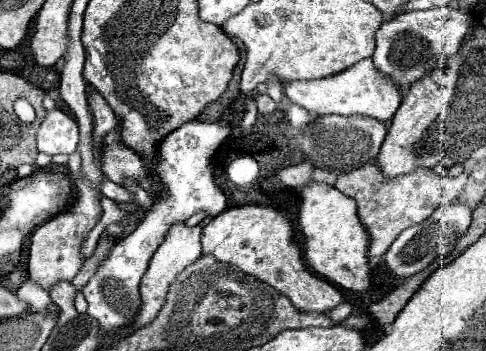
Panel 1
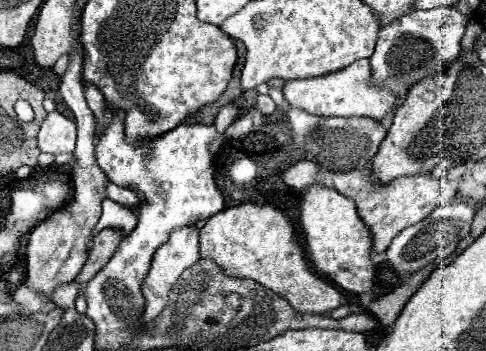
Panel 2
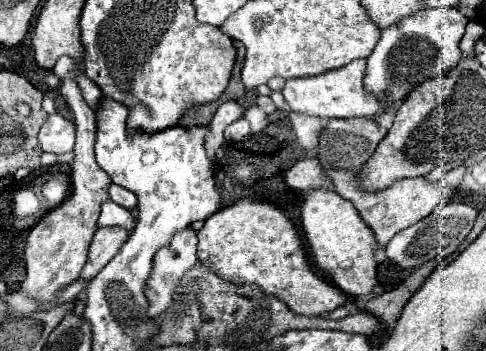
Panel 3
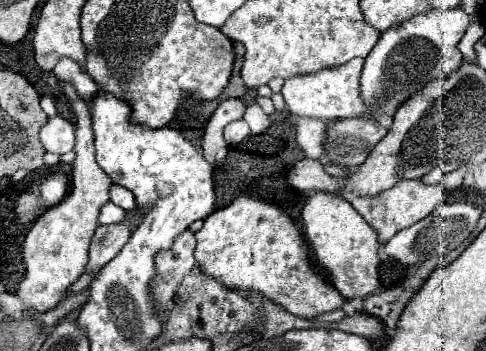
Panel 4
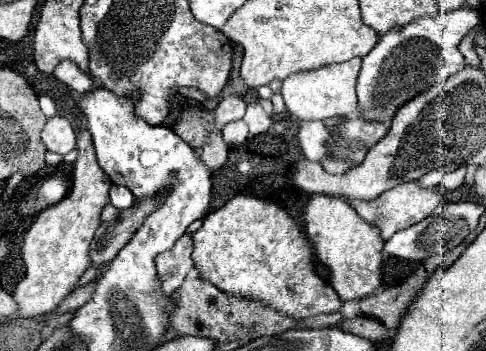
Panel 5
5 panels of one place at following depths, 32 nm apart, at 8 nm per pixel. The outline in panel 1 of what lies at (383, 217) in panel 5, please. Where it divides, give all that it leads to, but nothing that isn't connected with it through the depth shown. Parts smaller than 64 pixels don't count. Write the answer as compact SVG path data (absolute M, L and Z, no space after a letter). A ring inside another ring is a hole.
M370 162L358 170L338 176L334 186L342 194L346 194L358 202L358 218L370 236L368 260L372 260L372 258L384 256L386 250L390 248L390 244L398 238L398 234L402 230L406 230L414 224L420 224L422 220L432 216L432 212L436 208L448 206L454 200L458 200L458 196L462 194L464 186L466 186L466 180L468 180L466 172L456 178L450 178L450 176L436 174L432 168L416 168L410 174L388 178L382 174L382 170L376 166L376 162Z

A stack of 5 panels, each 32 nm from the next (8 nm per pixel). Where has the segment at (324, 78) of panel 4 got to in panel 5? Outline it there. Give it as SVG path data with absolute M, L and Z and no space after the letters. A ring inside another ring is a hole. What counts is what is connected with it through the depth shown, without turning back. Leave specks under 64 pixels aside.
M352 58L342 64L332 64L328 68L320 68L316 72L298 72L284 80L282 96L286 108L292 116L300 120L326 120L334 116L358 116L358 96L356 96L356 80L362 66L362 58Z

